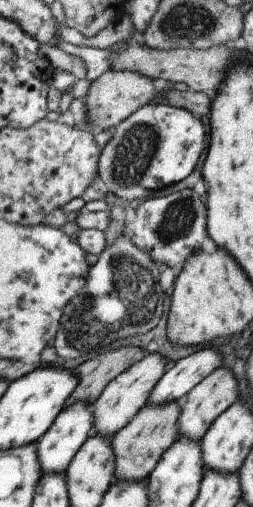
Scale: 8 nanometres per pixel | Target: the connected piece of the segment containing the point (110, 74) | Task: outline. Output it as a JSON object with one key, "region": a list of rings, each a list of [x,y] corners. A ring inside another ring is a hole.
{"region":[[[107,70],[90,82],[83,98],[85,118],[91,133],[107,130],[132,115],[140,106],[146,105],[158,93],[159,83],[131,71]]]}

